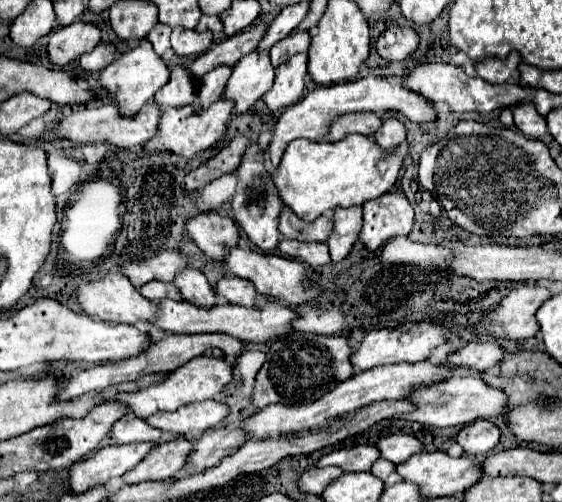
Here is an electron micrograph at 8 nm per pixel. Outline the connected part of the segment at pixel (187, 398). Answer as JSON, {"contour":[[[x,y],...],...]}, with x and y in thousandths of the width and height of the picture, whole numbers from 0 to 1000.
{"contour":[[[351,709],[351,713],[336,717],[333,725],[326,725],[322,733],[315,733],[311,741],[304,741],[290,765],[276,765],[276,769],[265,769],[258,777],[233,781],[233,785],[208,785],[208,797],[226,805],[226,813],[233,821],[240,821],[244,829],[262,833],[269,825],[276,825],[279,817],[315,817],[319,809],[329,809],[340,801],[372,797],[372,793],[393,785],[393,777],[411,757],[415,757],[415,725],[411,721],[404,721],[400,713]]]}

